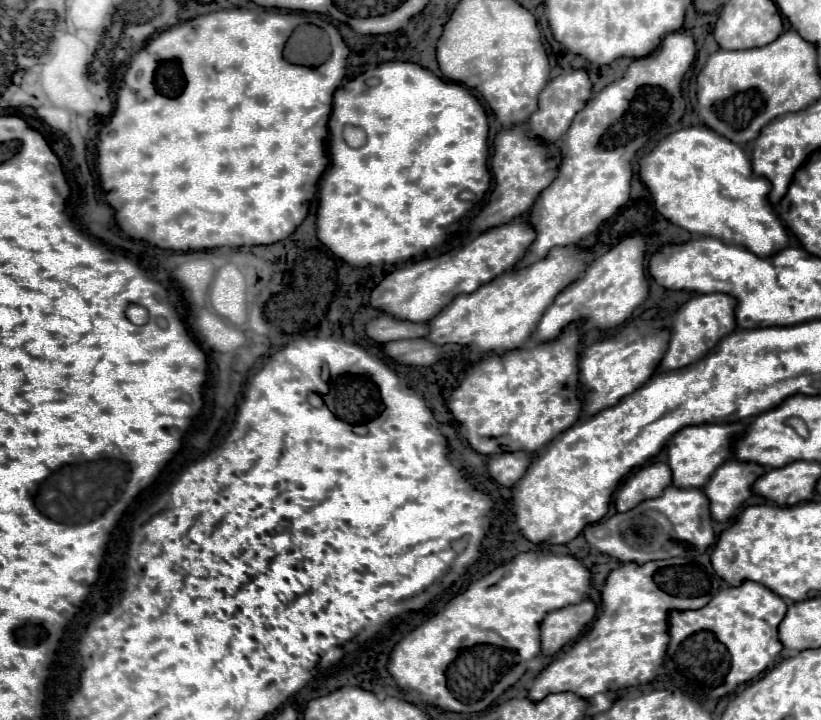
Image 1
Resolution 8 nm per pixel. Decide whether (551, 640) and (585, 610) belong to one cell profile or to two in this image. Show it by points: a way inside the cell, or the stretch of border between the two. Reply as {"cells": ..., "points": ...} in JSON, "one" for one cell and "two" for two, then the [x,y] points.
{"cells":"one","points":[[566,632]]}

